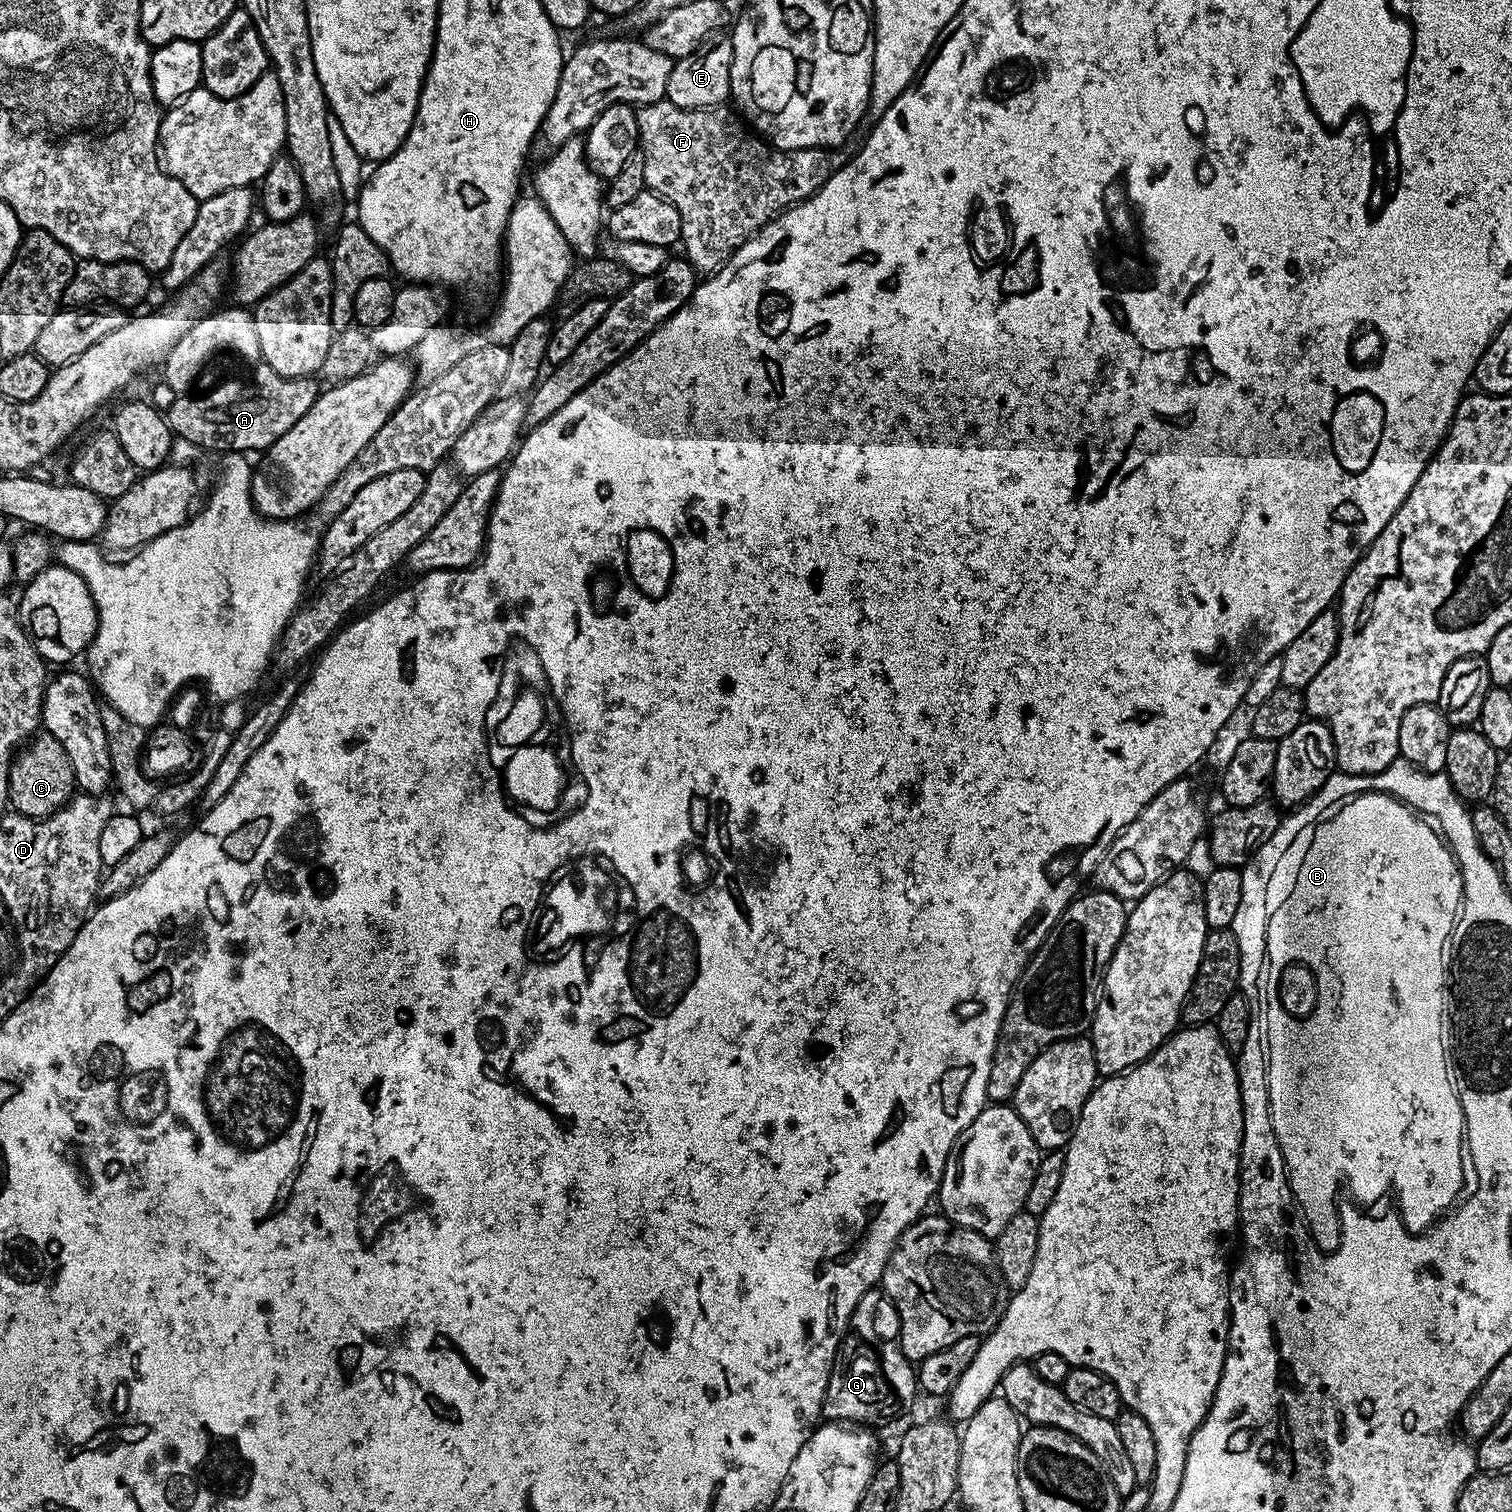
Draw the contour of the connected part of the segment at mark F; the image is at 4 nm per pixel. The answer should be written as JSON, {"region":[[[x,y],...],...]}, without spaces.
{"region":[[[666,98],[636,108],[640,135],[638,150],[646,162],[645,189],[661,196],[678,210],[678,218],[682,218],[680,244],[684,248],[683,255],[700,274],[717,272],[751,236],[792,205],[808,200],[834,171],[834,163],[825,149],[774,148],[767,139],[745,127],[741,117],[729,108],[679,108]]]}

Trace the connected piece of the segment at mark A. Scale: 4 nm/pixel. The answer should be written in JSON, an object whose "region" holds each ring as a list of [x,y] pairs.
{"region":[[[261,363],[259,367],[256,384],[228,380],[210,389],[205,396],[177,395],[174,406],[170,406],[166,414],[173,437],[190,442],[198,450],[209,448],[219,454],[260,454],[278,442],[278,438],[282,438],[282,434],[286,434],[286,430],[290,430],[290,426],[294,426],[310,406],[314,406],[322,388],[313,377],[287,380],[270,370],[268,364]]]}

